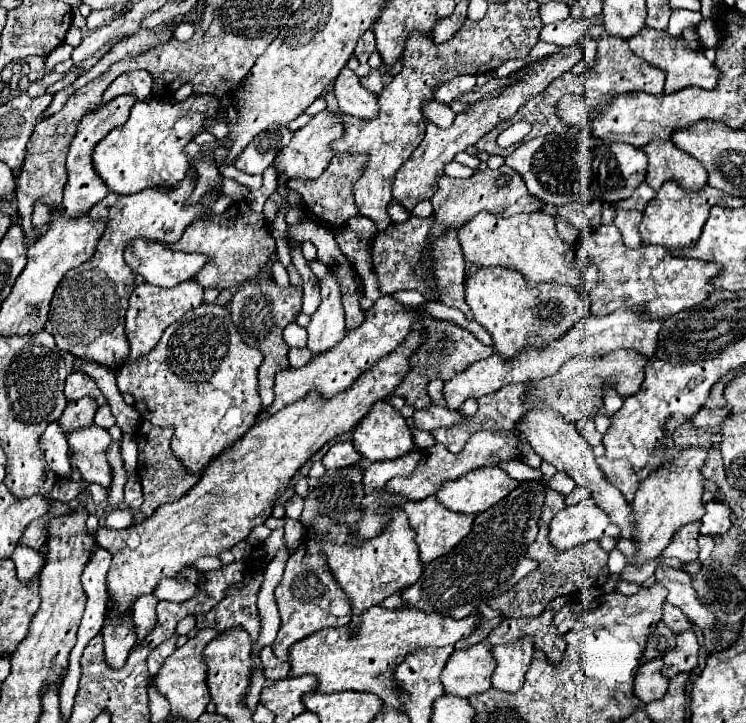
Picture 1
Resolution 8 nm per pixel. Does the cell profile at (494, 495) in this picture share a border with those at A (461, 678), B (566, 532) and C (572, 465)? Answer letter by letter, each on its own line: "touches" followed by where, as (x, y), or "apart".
A: apart
B: apart
C: apart

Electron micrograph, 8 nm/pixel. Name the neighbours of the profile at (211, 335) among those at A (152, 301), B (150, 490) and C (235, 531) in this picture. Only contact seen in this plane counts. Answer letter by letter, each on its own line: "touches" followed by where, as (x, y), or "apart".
A: touches (162, 334)
B: touches (171, 443)
C: touches (229, 447)

